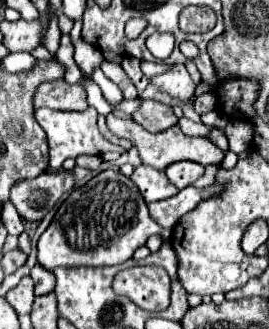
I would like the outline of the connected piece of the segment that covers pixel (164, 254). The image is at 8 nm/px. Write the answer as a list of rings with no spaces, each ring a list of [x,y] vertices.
[[[163,243],[159,253],[151,253],[149,257],[141,259],[141,261],[135,261],[131,259],[129,265],[161,265],[163,269],[167,269],[167,273],[171,273],[171,277],[177,277],[177,255],[173,251],[173,247],[169,243]]]

